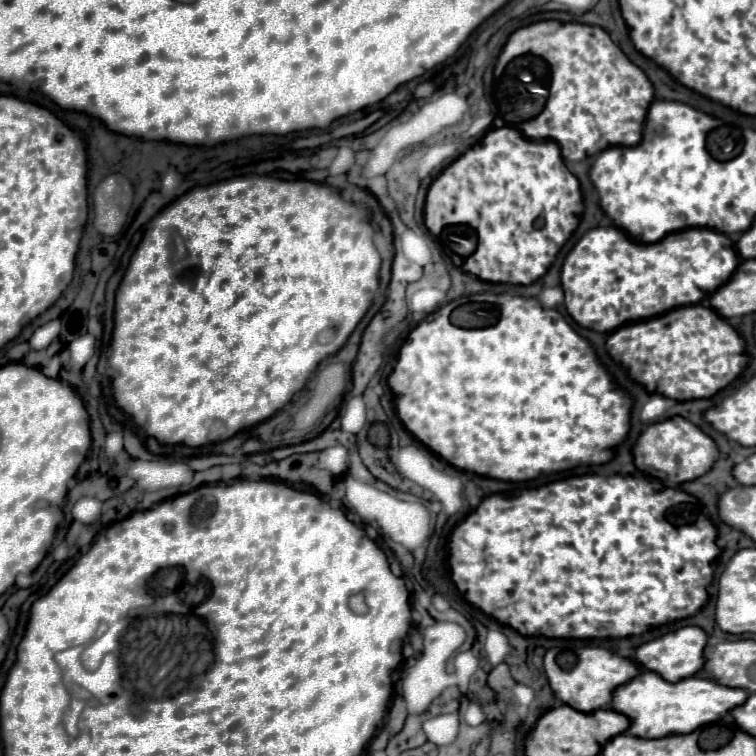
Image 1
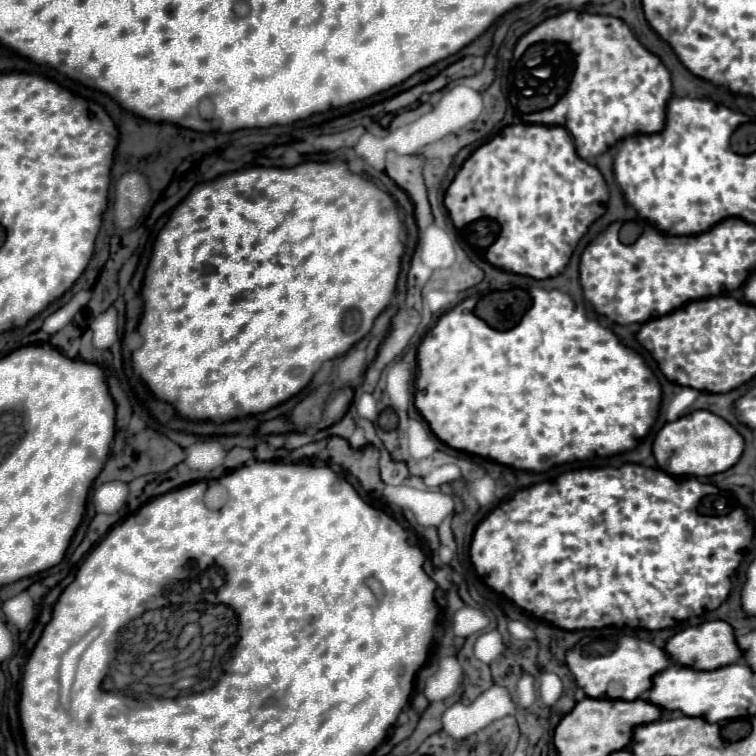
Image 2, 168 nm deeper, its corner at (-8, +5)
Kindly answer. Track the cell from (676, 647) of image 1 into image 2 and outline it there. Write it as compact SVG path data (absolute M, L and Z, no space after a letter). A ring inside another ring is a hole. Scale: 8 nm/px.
M705 621L697 627L687 627L683 631L679 631L677 635L673 635L667 643L665 643L665 651L667 655L685 667L691 667L695 671L711 671L711 669L719 669L731 663L737 663L741 659L739 655L739 647L735 647L735 635L733 635L733 627L725 621Z

